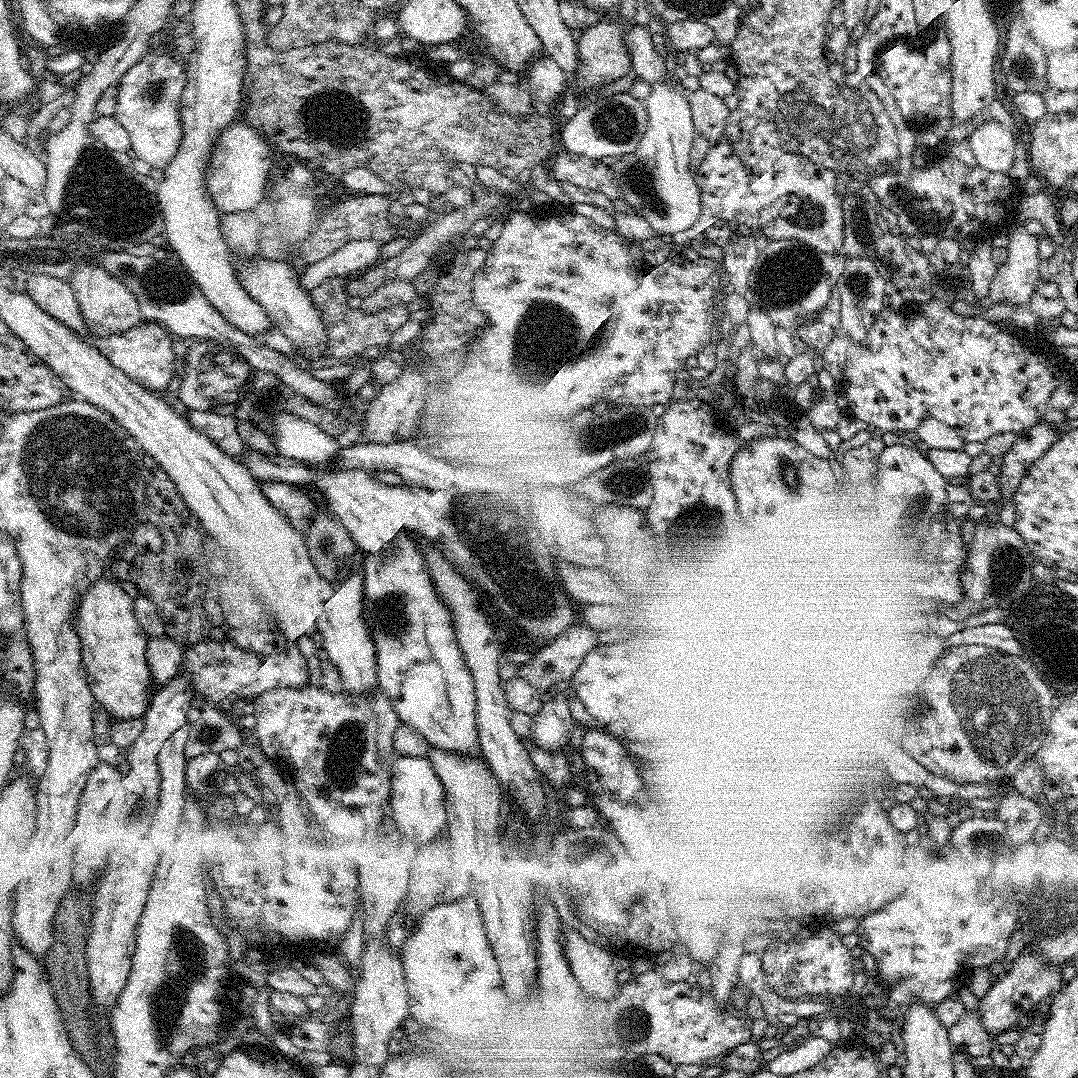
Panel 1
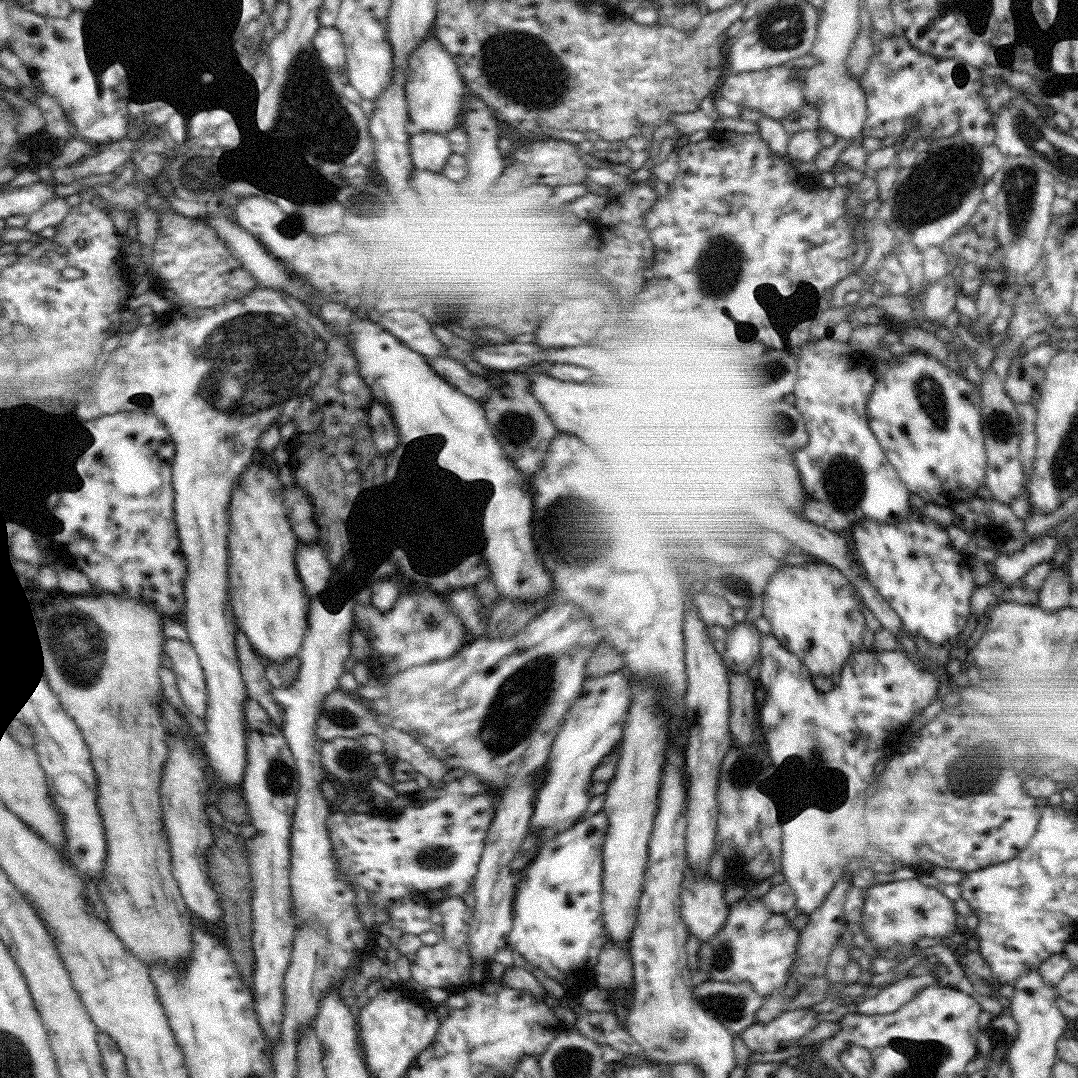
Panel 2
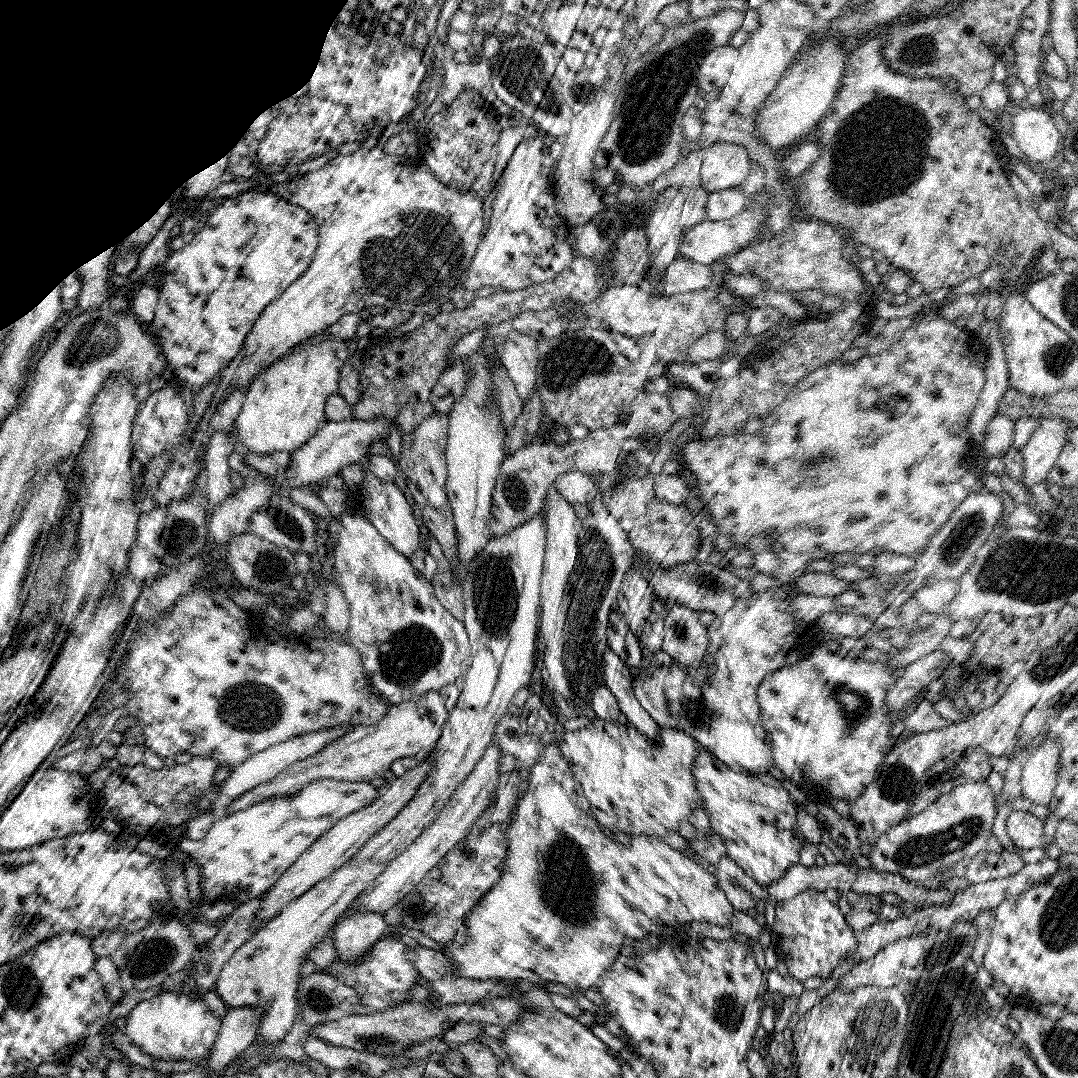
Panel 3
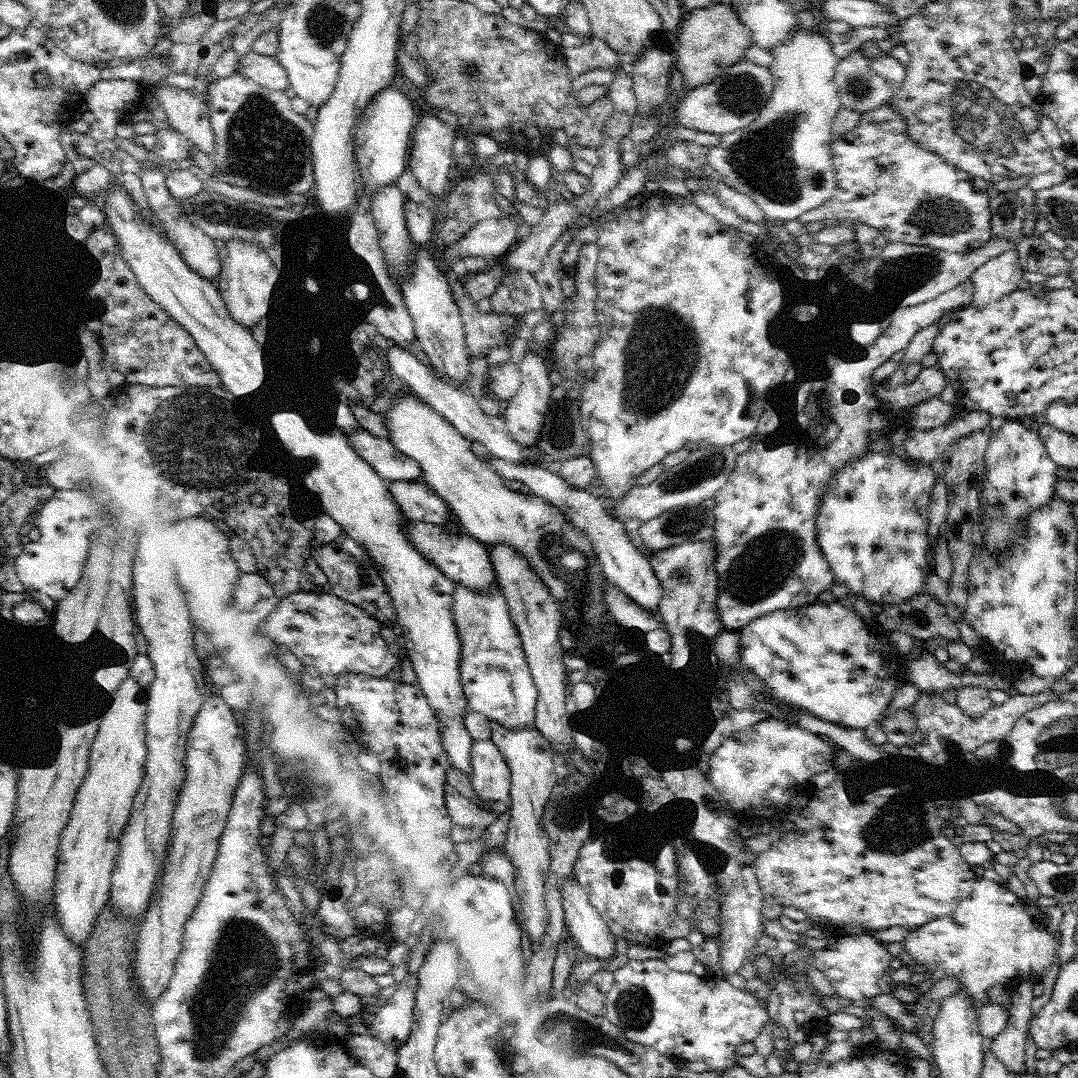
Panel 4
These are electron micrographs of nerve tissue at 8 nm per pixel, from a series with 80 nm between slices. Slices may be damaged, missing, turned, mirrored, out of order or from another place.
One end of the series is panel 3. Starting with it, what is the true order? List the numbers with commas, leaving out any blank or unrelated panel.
3, 2, 1, 4

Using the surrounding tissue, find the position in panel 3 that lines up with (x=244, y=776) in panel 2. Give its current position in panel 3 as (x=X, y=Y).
(x=142, y=516)

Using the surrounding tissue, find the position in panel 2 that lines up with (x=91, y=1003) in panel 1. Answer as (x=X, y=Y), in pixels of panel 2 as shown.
(x=261, y=959)

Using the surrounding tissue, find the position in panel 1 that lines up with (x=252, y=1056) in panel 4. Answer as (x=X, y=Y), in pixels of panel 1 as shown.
(x=203, y=1057)

